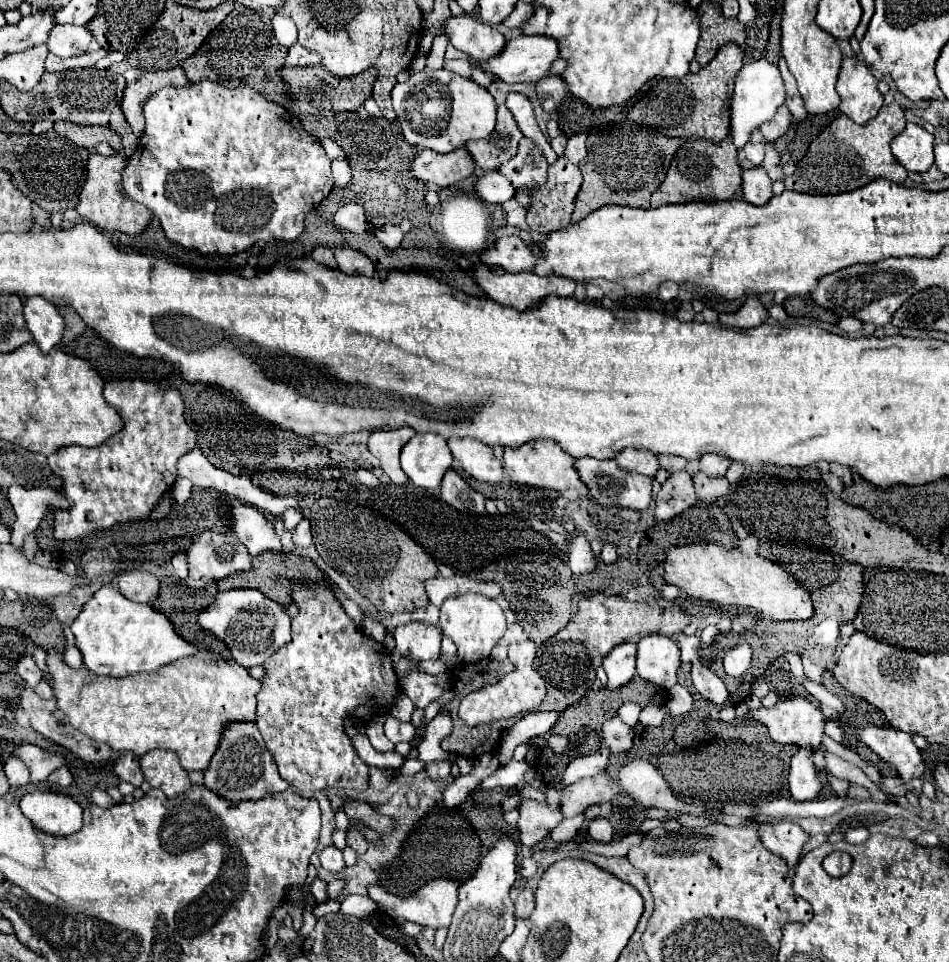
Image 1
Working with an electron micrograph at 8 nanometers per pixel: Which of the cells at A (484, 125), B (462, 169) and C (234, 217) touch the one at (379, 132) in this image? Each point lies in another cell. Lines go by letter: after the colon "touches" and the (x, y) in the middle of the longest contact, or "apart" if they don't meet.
A: touches (400, 123)
B: touches (409, 168)
C: touches (307, 131)

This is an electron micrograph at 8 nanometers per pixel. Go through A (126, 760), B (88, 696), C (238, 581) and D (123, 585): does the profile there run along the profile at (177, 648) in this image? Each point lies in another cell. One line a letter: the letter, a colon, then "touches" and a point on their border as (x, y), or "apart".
A: apart
B: touches (142, 671)
C: apart
D: touches (128, 598)

